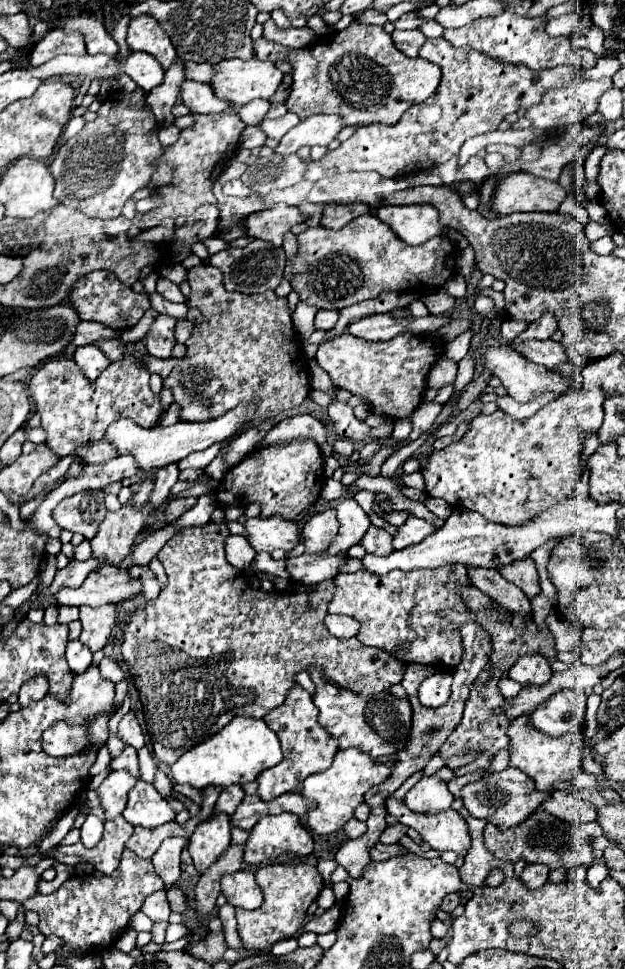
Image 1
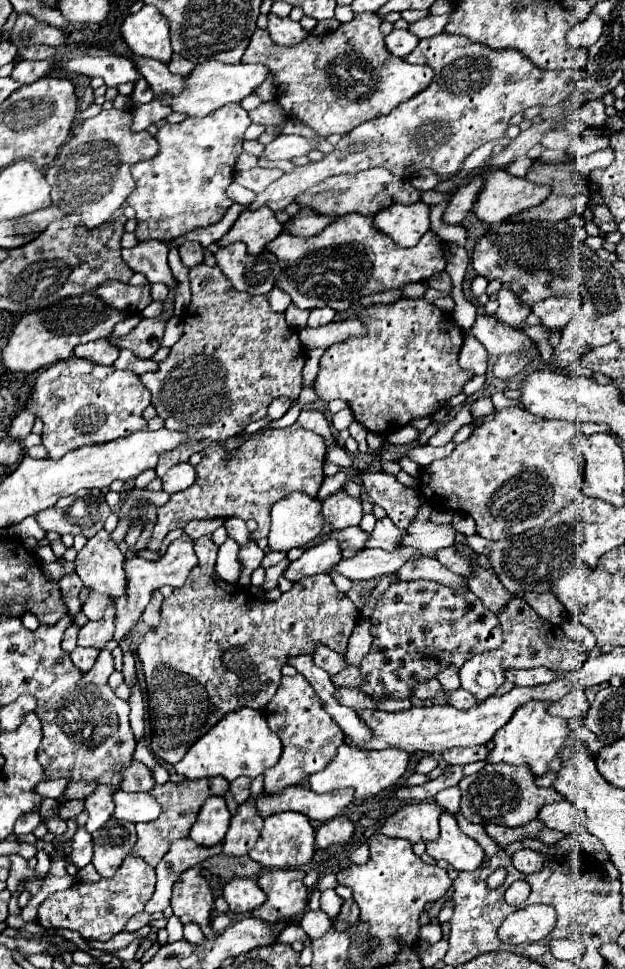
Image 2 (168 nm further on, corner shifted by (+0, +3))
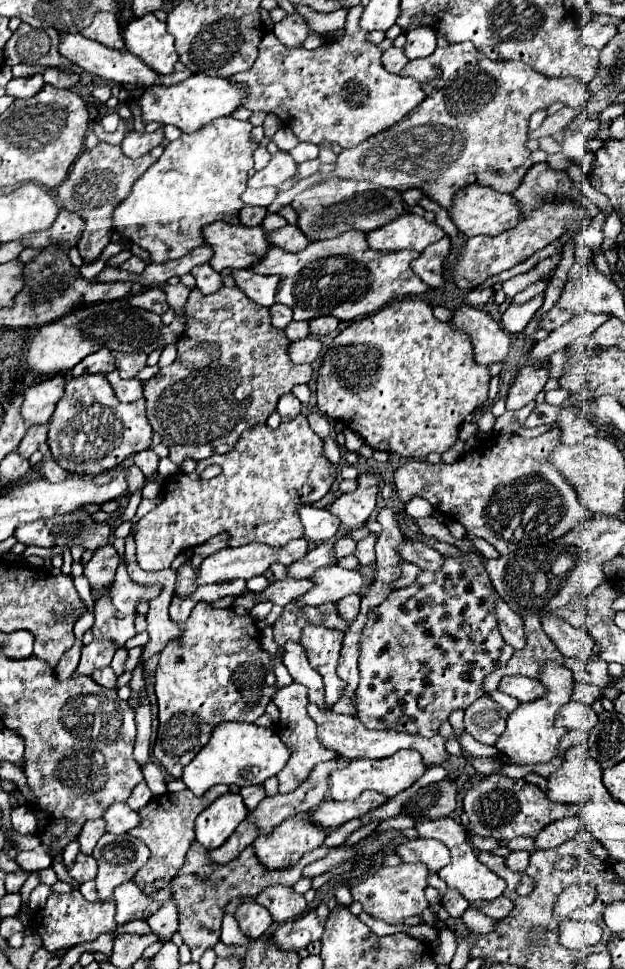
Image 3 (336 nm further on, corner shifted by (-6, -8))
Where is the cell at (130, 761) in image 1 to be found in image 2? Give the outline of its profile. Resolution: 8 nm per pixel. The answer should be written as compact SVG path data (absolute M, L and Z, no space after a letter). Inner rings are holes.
M132 761L132 765L124 771L124 779L122 779L122 791L150 791L154 787L154 779L150 769L144 763Z

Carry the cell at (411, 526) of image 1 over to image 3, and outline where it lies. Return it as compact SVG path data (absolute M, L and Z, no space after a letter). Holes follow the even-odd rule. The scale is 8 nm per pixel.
M370 534L368 538L364 538L364 540L358 542L358 548L356 548L354 556L360 560L362 566L368 566L368 564L376 562L376 556L374 556L374 544L376 544L376 534Z

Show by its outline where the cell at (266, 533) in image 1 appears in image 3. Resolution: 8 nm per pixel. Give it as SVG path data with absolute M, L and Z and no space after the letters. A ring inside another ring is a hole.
M298 504L296 512L298 512L300 522L304 526L304 538L310 544L328 542L338 532L340 520L336 520L336 516L332 516L326 508L314 508L310 504Z

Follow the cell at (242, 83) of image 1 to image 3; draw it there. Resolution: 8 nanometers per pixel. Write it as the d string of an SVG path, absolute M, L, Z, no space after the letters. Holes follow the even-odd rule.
M194 74L182 84L156 86L152 88L152 92L144 92L138 98L138 104L142 106L144 122L154 120L158 124L174 124L182 132L190 134L190 132L198 132L200 128L204 128L216 118L232 116L232 112L242 106L248 92L250 92L248 84L236 84L230 78L212 78L204 74Z

